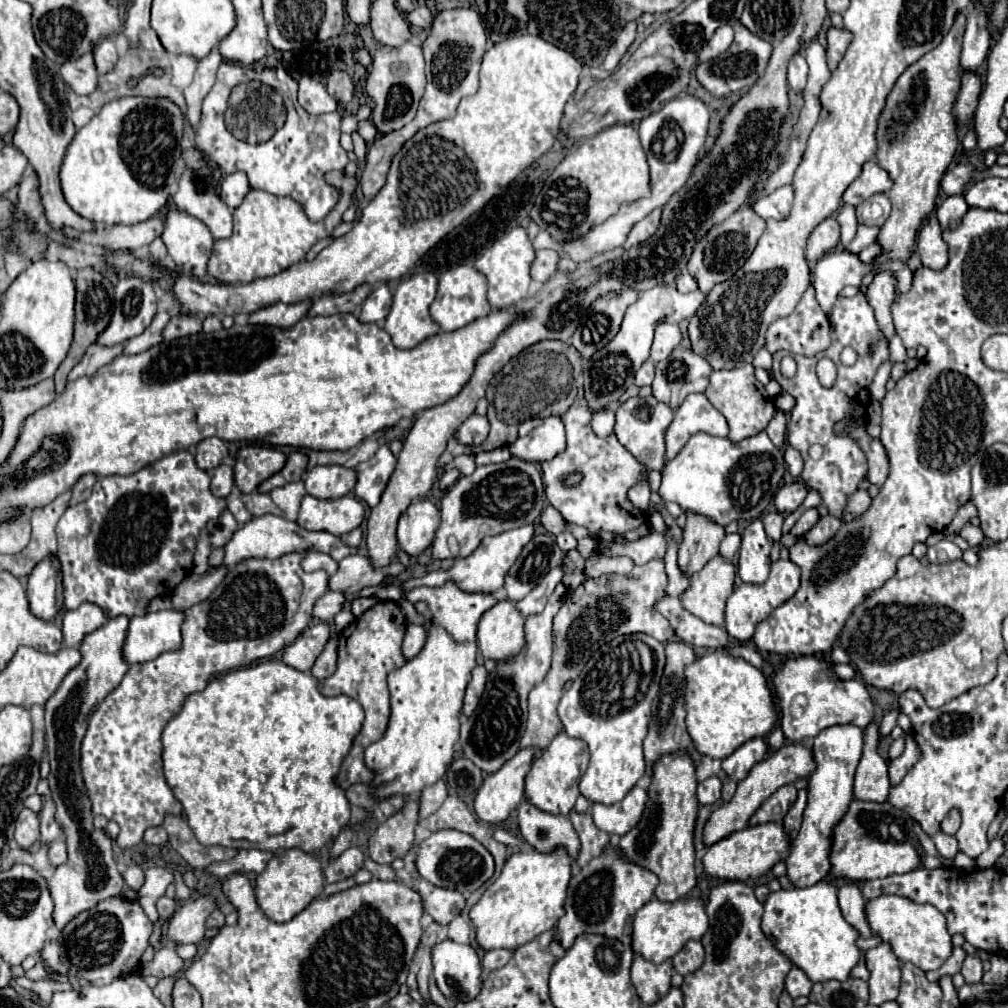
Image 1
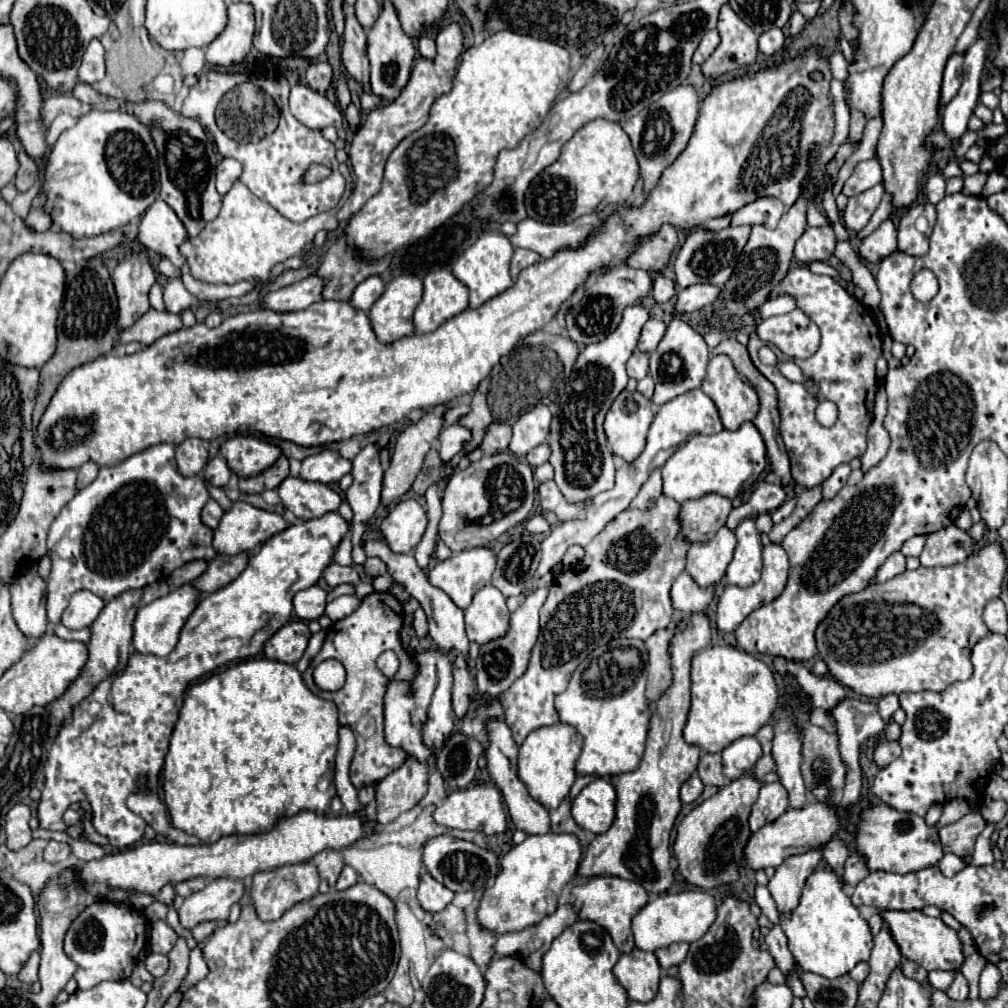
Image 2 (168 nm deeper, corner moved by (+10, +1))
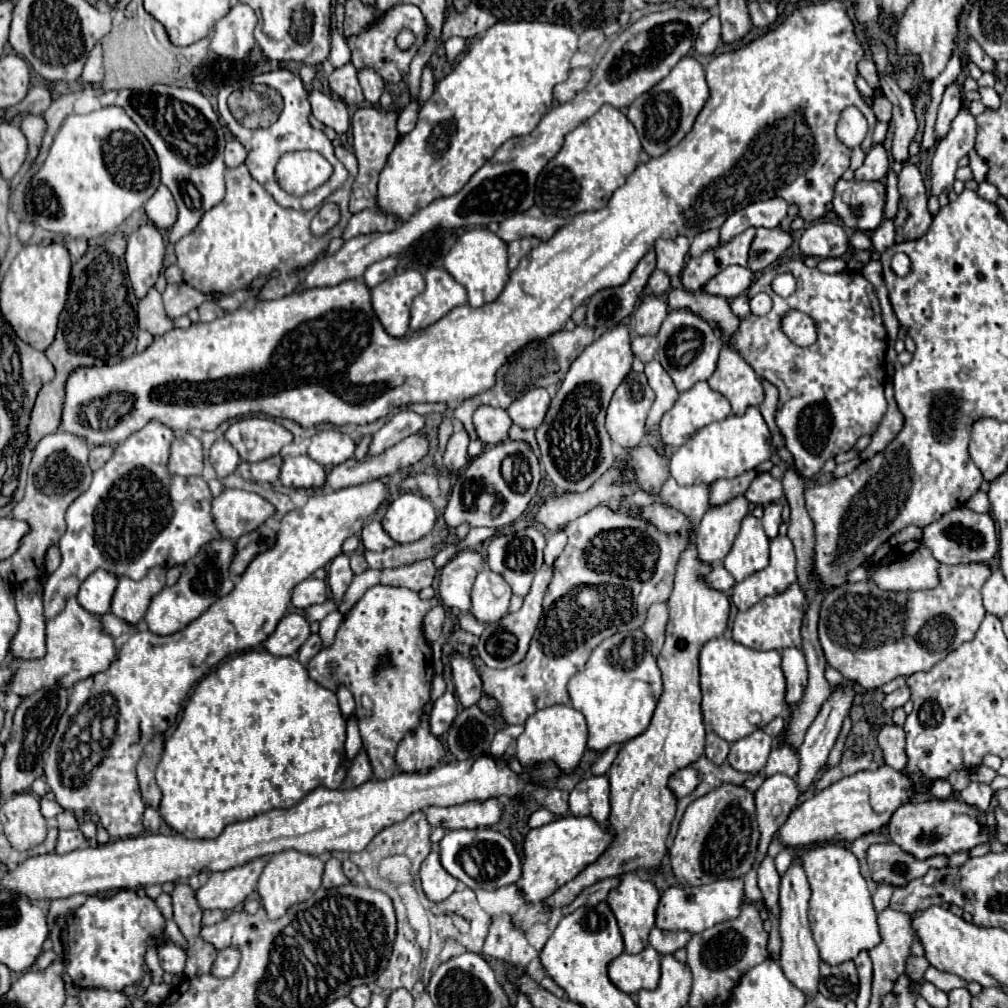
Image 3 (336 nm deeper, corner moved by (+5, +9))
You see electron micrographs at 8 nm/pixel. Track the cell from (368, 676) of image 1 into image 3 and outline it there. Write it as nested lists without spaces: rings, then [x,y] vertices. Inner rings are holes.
[[[374,585],[370,587],[364,597],[346,613],[334,643],[326,649],[322,649],[310,663],[308,663],[308,673],[310,677],[320,683],[326,689],[338,691],[338,687],[348,687],[356,699],[356,719],[362,735],[364,749],[370,757],[372,769],[374,769],[374,779],[388,779],[398,773],[394,753],[396,747],[400,745],[400,739],[404,739],[406,733],[414,731],[420,725],[424,705],[430,701],[430,683],[434,677],[432,671],[432,651],[422,635],[422,619],[432,609],[438,605],[438,599],[422,601],[418,593],[406,589],[406,587],[384,587],[384,585]],[[370,695],[372,701],[376,703],[376,709],[362,709],[360,697]]]

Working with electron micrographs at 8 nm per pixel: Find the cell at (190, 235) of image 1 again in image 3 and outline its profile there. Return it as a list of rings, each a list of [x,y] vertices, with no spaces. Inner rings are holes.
[[[160,185],[158,191],[146,201],[146,217],[158,227],[158,229],[172,229],[178,217],[178,209],[174,203],[172,193],[168,187]]]

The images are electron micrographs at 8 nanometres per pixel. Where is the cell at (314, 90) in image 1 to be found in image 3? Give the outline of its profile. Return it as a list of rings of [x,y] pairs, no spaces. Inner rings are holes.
[[[314,89],[308,93],[308,101],[312,105],[312,115],[326,127],[332,127],[340,135],[350,127],[350,113],[342,99]]]

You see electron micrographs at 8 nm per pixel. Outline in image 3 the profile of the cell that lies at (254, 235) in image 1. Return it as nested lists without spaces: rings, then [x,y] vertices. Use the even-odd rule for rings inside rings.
[[[344,146],[336,147],[336,157],[344,163],[348,169],[350,177],[346,183],[334,191],[328,201],[336,203],[340,207],[340,223],[332,227],[326,235],[312,235],[310,231],[310,221],[318,213],[318,209],[312,211],[296,211],[296,209],[284,209],[280,207],[268,191],[256,183],[246,165],[240,165],[236,169],[226,169],[226,197],[220,205],[212,207],[208,213],[204,213],[202,221],[198,227],[182,237],[174,251],[178,257],[178,265],[184,271],[184,281],[204,293],[234,293],[236,289],[246,287],[254,277],[266,275],[272,269],[280,271],[280,277],[270,279],[264,289],[262,289],[262,299],[278,299],[284,295],[290,295],[292,291],[280,289],[284,287],[286,281],[290,281],[290,271],[292,269],[302,269],[316,261],[328,247],[330,239],[340,237],[348,219],[348,197],[350,197],[350,187],[358,174],[358,163],[353,151]]]

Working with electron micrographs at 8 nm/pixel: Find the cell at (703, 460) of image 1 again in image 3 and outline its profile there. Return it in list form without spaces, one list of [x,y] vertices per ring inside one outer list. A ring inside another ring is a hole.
[[[748,407],[744,415],[730,415],[724,421],[706,425],[688,443],[678,447],[670,459],[670,473],[680,485],[688,483],[714,483],[718,479],[734,479],[744,471],[752,471],[756,465],[770,457],[770,431],[764,423],[758,407]]]

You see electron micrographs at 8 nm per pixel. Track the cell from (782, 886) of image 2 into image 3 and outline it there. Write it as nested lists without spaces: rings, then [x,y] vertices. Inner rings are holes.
[[[796,861],[790,863],[788,871],[782,875],[780,881],[780,935],[782,935],[782,957],[780,957],[780,967],[784,975],[806,995],[814,997],[818,989],[818,947],[812,939],[810,925],[808,925],[808,899],[810,899],[810,887],[808,879],[804,875],[804,867],[800,867]]]

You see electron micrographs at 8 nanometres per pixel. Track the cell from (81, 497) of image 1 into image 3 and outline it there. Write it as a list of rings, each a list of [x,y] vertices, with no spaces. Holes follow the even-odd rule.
[[[108,445],[94,447],[94,449],[90,451],[90,459],[88,459],[88,463],[90,463],[92,471],[100,469],[100,467],[102,467],[110,457],[112,457],[112,453],[114,453],[114,447],[108,447]]]

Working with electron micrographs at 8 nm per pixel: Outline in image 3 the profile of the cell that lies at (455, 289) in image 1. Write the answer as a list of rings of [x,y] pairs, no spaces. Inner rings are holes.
[[[429,267],[424,274],[425,289],[412,303],[410,327],[424,329],[444,317],[450,309],[468,301],[464,287],[443,267]]]

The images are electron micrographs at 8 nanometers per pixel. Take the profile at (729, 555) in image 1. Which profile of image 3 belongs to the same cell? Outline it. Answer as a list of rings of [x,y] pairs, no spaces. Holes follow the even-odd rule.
[[[760,473],[760,475],[750,483],[750,487],[748,487],[748,491],[746,491],[744,497],[746,497],[750,503],[754,503],[754,505],[766,507],[766,505],[778,501],[782,495],[784,495],[782,483],[780,483],[778,479],[774,479],[770,473]]]

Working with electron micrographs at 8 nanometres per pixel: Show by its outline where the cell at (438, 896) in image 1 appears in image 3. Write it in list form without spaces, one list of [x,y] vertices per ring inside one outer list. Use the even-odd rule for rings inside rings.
[[[432,851],[424,859],[424,863],[420,867],[420,879],[422,879],[422,887],[424,887],[426,897],[434,903],[448,899],[456,891],[456,885],[458,885],[458,881],[452,875],[448,875],[444,871],[444,867],[440,865],[436,851]]]

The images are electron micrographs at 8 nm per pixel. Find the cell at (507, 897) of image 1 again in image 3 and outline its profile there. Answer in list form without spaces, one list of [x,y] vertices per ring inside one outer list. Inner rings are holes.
[[[566,815],[554,819],[552,823],[532,829],[522,845],[522,877],[516,881],[520,891],[524,891],[526,903],[542,903],[552,893],[556,893],[566,881],[574,879],[584,867],[594,863],[610,845],[612,835],[606,827],[598,825],[592,817]]]

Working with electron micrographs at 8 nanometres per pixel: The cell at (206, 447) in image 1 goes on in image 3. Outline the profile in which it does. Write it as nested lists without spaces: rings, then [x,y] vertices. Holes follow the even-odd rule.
[[[180,433],[170,449],[170,471],[174,475],[190,477],[190,475],[202,475],[204,465],[204,453],[202,453],[202,441],[194,433]]]

